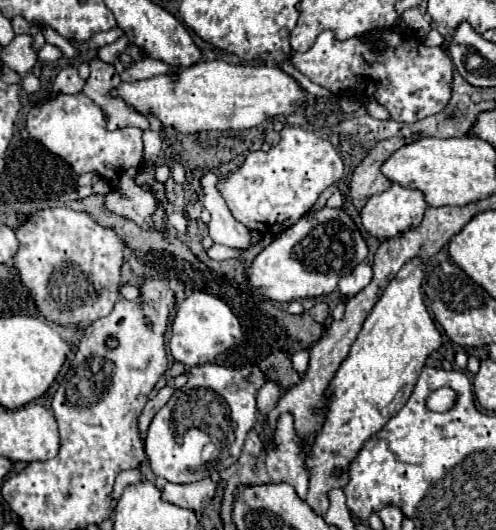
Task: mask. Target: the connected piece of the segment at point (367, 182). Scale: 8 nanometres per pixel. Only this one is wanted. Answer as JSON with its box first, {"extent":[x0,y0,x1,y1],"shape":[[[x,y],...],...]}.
{"extent":[350,135,418,209],"shape":[[[414,135],[414,137],[392,137],[386,141],[380,141],[378,145],[374,145],[370,149],[370,153],[356,167],[356,171],[352,175],[352,183],[350,183],[350,197],[352,197],[352,203],[356,209],[362,209],[370,197],[390,189],[392,181],[388,177],[384,177],[384,173],[380,171],[382,163],[392,153],[396,153],[402,145],[408,145],[410,141],[416,141],[416,139],[418,139],[418,135]]]}

